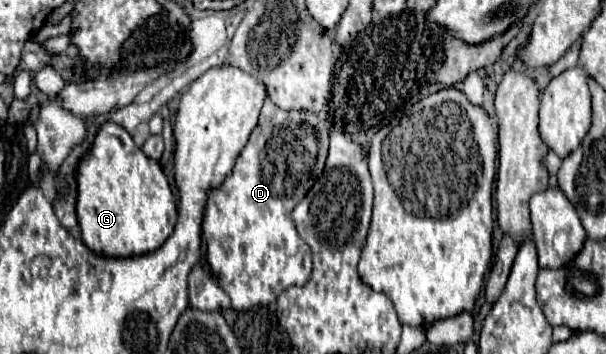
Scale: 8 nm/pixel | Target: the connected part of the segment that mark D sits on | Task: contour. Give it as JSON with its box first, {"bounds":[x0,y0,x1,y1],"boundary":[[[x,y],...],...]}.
{"bounds":[202,106,328,310],"boundary":[[[262,106],[260,122],[252,130],[248,144],[238,154],[234,170],[226,180],[208,190],[202,220],[202,236],[206,242],[206,260],[214,282],[230,296],[234,310],[248,310],[258,304],[270,304],[288,286],[304,286],[312,274],[312,254],[296,232],[292,222],[294,206],[308,194],[318,176],[324,172],[328,156],[328,130],[316,114],[306,110],[282,110],[278,106]]]}

